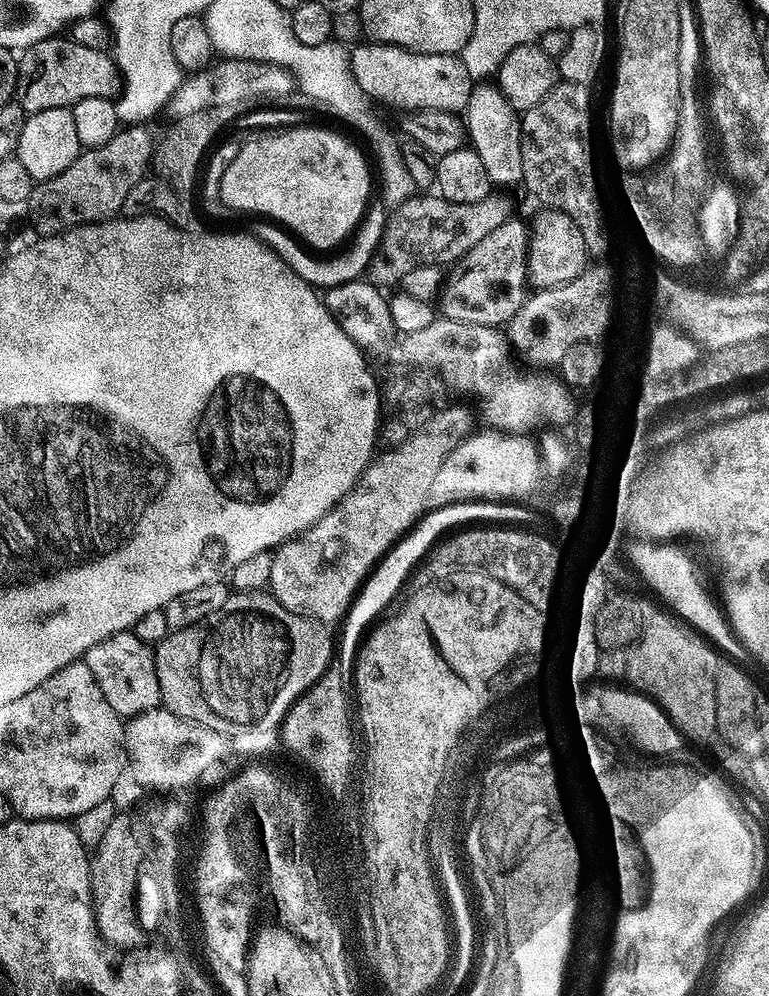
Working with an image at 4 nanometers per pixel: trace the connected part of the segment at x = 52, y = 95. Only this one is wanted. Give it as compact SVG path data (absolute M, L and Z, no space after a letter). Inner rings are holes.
M53 38L23 49L16 69L14 100L21 104L25 113L31 114L71 108L82 102L82 98L112 98L117 95L121 84L122 77L115 59L107 51L90 50L90 46L82 46L71 38Z

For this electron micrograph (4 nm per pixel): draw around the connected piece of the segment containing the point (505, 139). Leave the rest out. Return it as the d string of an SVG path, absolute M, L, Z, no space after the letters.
M482 80L473 85L462 113L467 139L486 167L486 174L498 186L522 182L521 115L506 102L497 83Z

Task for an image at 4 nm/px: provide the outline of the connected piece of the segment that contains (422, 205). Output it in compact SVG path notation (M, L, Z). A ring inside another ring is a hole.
M493 190L478 202L470 202L469 204L444 200L439 194L415 194L400 205L393 207L387 213L380 241L366 269L368 283L377 286L385 286L384 284L396 286L401 283L403 276L411 268L448 266L459 260L461 256L465 256L471 248L478 246L478 242L482 242L482 238L486 238L486 234L498 230L498 226L502 226L507 220L513 219L512 200L504 192L507 191Z

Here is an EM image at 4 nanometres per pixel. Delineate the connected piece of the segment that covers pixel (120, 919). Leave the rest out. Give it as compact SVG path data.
M118 814L110 822L109 829L102 834L102 839L93 848L89 857L88 882L99 939L118 948L132 948L142 943L146 937L145 931L137 921L135 901L137 870L141 862L142 848L133 831L133 823L123 816Z

